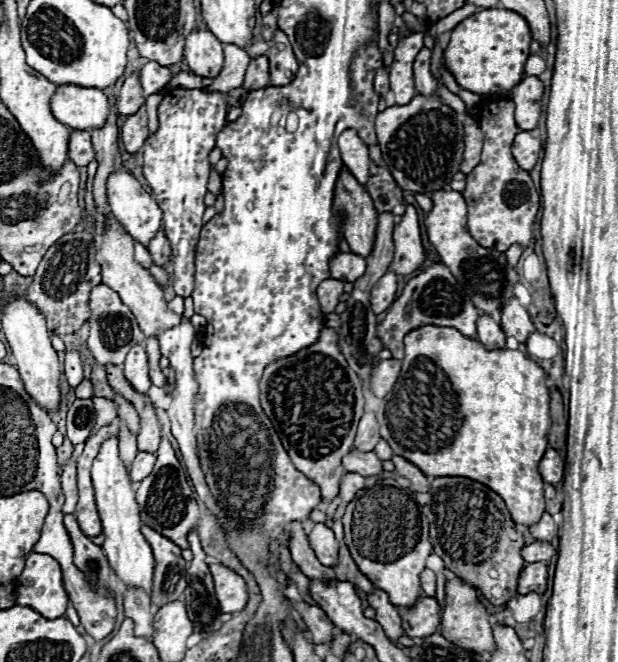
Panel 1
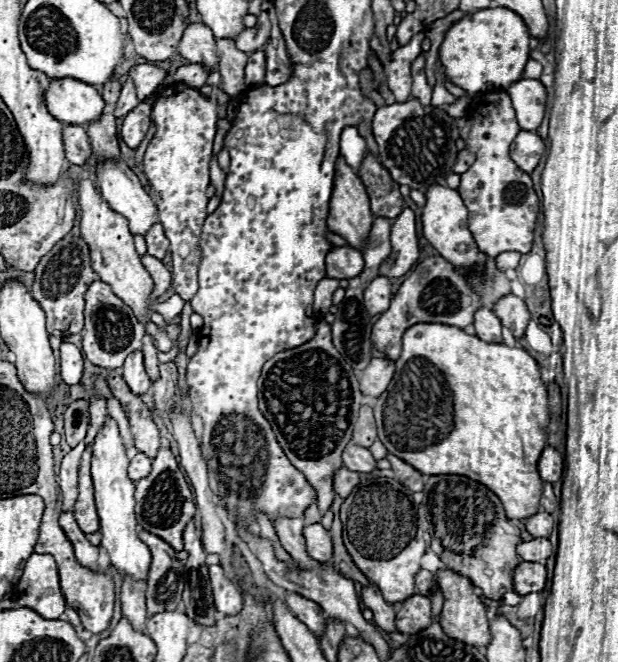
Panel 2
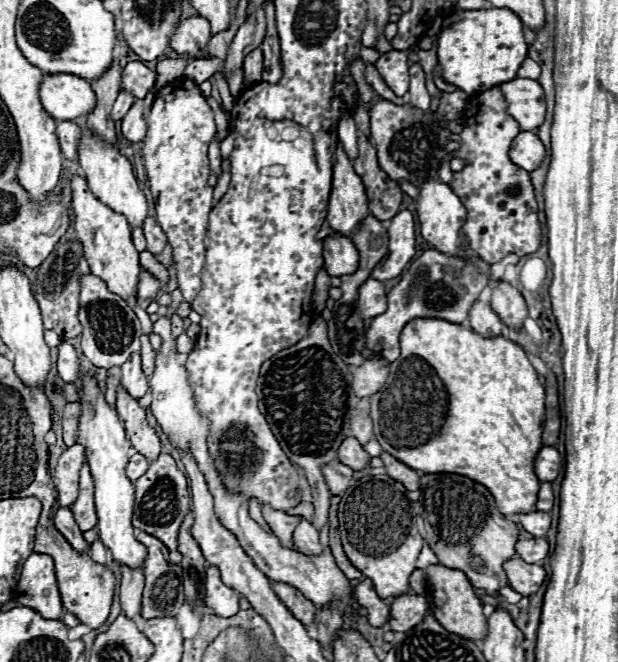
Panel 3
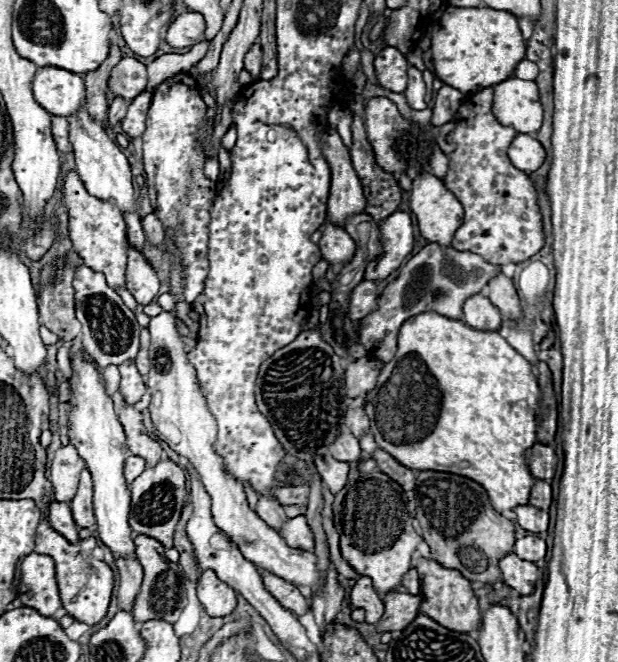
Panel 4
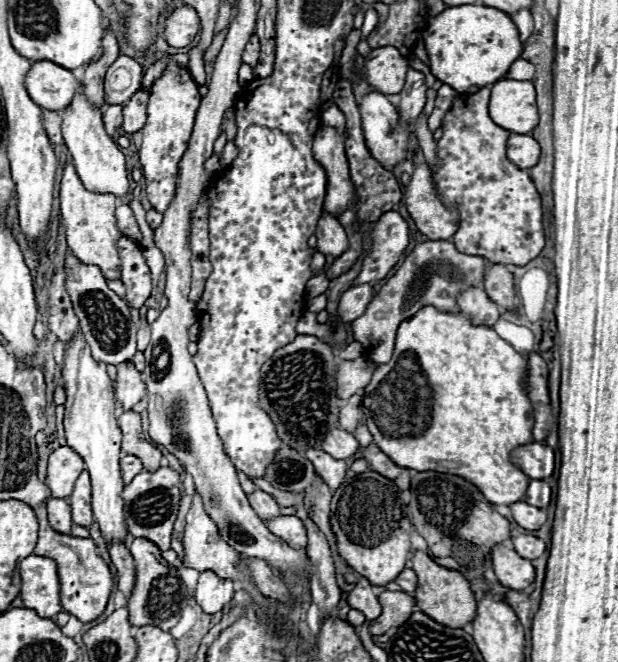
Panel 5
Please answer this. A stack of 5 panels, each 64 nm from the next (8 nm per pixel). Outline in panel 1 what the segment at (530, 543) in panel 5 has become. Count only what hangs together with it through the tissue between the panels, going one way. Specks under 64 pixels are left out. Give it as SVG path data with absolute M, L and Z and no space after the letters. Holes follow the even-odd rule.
M534 542L534 544L528 544L522 548L522 558L526 560L526 564L532 564L532 562L542 562L542 560L550 560L556 550L548 544L548 542Z

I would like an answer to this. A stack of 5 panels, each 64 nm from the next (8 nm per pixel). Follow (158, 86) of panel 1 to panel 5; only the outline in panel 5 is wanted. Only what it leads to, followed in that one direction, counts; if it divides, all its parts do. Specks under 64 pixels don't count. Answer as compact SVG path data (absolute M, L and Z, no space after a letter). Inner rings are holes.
M120 56L106 72L104 92L108 104L126 104L142 88L144 68L130 56Z

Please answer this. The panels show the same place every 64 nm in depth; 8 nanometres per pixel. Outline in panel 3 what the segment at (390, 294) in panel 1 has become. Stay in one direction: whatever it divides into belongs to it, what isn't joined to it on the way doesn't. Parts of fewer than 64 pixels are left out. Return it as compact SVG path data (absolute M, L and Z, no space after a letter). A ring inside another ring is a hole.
M370 278L360 286L360 300L358 310L364 314L364 318L374 318L386 310L386 288L384 282Z

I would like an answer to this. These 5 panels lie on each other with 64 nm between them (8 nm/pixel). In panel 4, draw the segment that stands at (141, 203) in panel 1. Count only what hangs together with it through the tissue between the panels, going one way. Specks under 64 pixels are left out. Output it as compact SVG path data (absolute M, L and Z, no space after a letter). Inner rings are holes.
M84 108L78 110L76 114L68 116L68 122L70 122L70 142L72 142L72 148L74 148L74 156L76 156L76 170L82 178L86 190L100 200L114 202L114 206L120 212L138 214L140 204L138 204L138 196L134 192L132 170L130 170L130 164L128 164L128 158L110 140L110 136L104 132L100 122L92 120L90 114Z

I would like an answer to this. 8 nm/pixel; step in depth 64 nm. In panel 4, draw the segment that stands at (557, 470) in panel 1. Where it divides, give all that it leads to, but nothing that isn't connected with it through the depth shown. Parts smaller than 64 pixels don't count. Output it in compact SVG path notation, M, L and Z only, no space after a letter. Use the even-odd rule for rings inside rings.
M534 444L528 450L526 458L528 458L528 466L530 466L530 472L534 478L538 478L538 480L552 480L554 478L558 458L550 446Z

